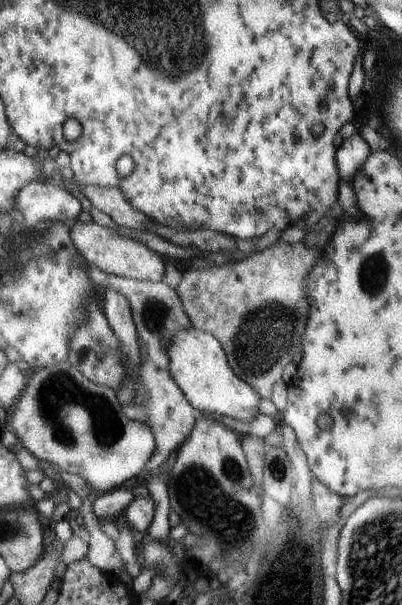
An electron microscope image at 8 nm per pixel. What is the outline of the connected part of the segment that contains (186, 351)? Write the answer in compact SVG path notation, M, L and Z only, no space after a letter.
M195 327L179 329L169 339L168 357L175 384L197 413L217 413L243 422L258 414L260 396L231 370L221 344L210 332Z

